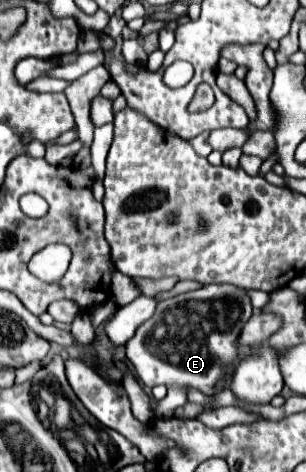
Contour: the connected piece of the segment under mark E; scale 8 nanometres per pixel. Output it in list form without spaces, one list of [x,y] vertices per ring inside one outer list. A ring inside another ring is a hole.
[[[207,284],[199,290],[161,300],[155,314],[143,322],[125,344],[127,358],[133,362],[139,380],[145,386],[167,386],[167,402],[159,402],[155,418],[173,418],[173,412],[187,402],[185,388],[197,388],[207,396],[215,394],[215,384],[223,378],[225,366],[237,360],[237,338],[245,320],[251,316],[251,302],[243,288],[233,284]],[[167,312],[179,312],[179,318],[165,322]]]

